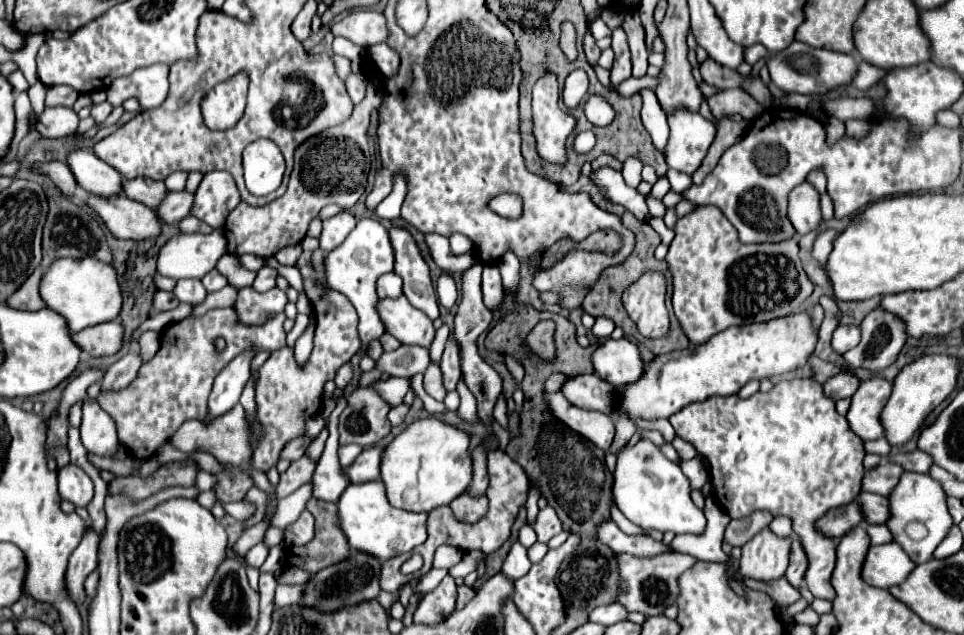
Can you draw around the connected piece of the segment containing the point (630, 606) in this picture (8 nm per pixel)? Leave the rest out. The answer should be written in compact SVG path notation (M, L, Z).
M666 551L654 557L636 557L628 553L618 553L618 573L620 573L620 589L616 595L616 603L626 607L626 611L638 611L644 615L660 615L668 605L674 603L678 593L678 577L692 565L696 559L686 553Z

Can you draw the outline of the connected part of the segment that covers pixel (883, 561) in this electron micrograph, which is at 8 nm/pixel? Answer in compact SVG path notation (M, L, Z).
M894 541L870 547L862 565L862 579L880 589L900 585L916 565Z

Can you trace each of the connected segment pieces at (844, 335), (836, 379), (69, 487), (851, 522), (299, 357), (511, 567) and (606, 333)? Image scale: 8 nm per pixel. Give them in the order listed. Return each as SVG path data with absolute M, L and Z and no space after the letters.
M846 325L846 327L836 327L834 335L832 335L832 349L836 353L846 353L852 347L856 347L860 343L860 331L854 325Z
M838 373L834 377L830 377L826 383L824 383L824 393L826 397L830 397L832 401L838 401L838 399L846 399L846 397L852 397L856 393L856 389L860 387L860 379L852 373Z
M70 463L58 471L58 493L76 507L86 507L94 497L94 483L80 467Z
M854 503L830 509L824 517L820 517L816 521L816 529L832 539L840 539L844 533L848 533L848 529L854 529L856 525L860 525L864 521L860 507Z
M310 319L310 323L308 323L306 331L298 337L298 341L296 341L296 345L294 345L296 361L298 361L300 365L304 365L304 363L308 361L310 353L312 353L312 337L314 337L314 327L316 327L316 323L312 323L312 319Z
M516 541L516 543L512 545L512 549L510 549L504 565L502 565L502 571L504 571L510 579L516 581L516 579L518 579L520 575L524 575L530 567L532 567L532 563L530 563L530 559L528 559L528 555L526 555L526 547L522 547L522 543Z
M598 317L596 323L594 323L594 327L592 327L592 333L594 333L596 339L608 339L612 331L614 331L612 321L608 321L608 319L604 319L604 317Z

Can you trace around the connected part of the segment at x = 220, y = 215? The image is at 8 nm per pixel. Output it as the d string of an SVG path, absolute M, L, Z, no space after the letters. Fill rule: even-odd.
M210 171L204 175L200 187L194 193L192 215L206 221L214 229L224 229L226 217L240 203L240 193L232 175L224 171Z

